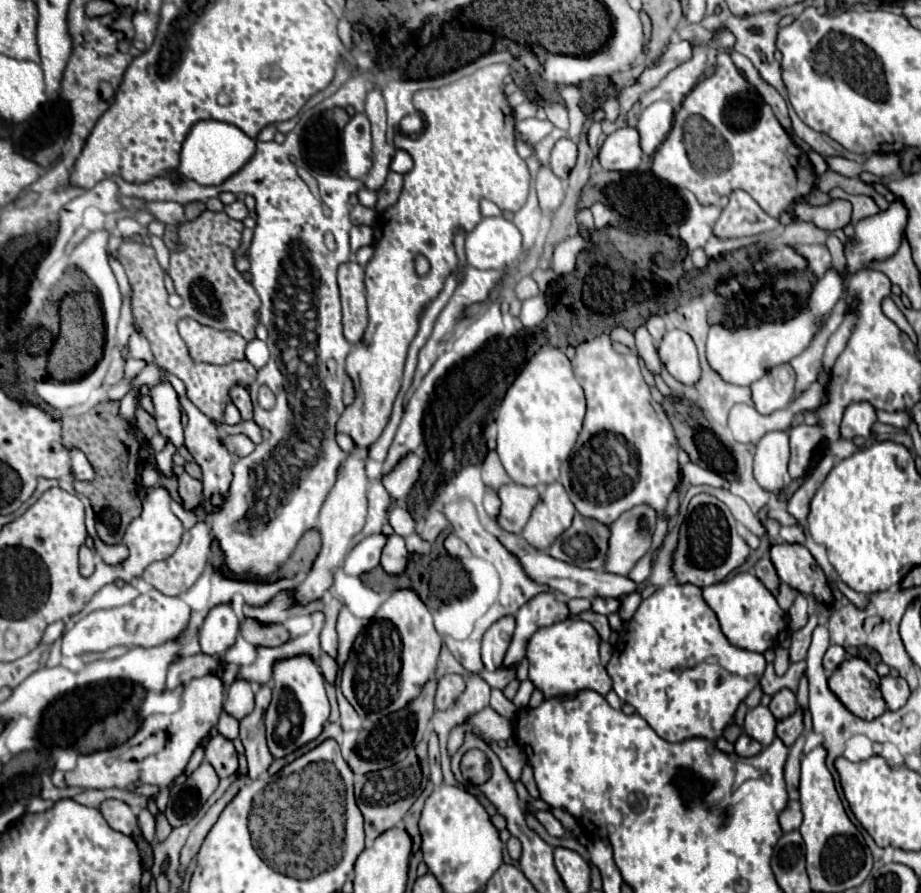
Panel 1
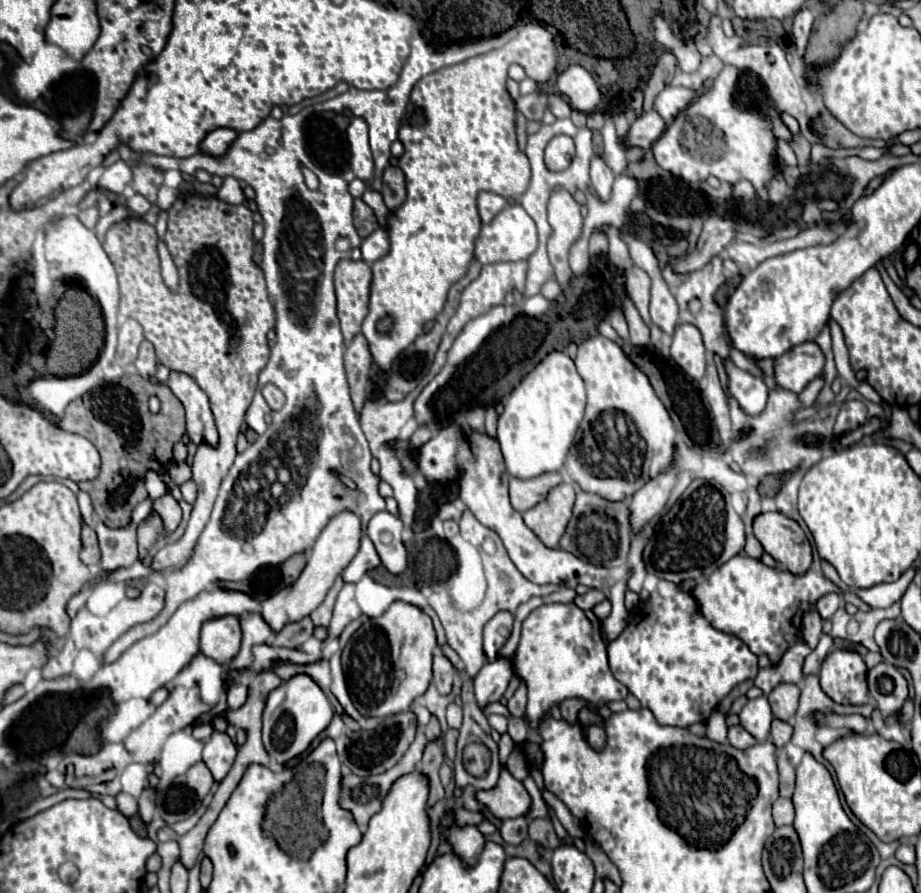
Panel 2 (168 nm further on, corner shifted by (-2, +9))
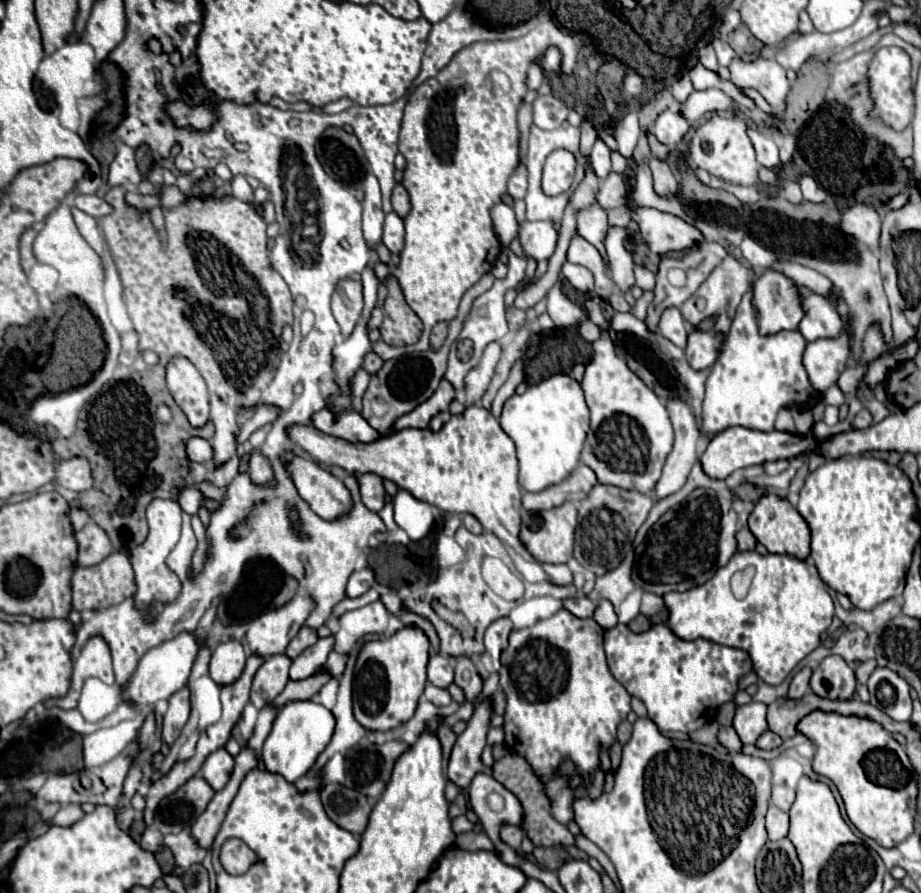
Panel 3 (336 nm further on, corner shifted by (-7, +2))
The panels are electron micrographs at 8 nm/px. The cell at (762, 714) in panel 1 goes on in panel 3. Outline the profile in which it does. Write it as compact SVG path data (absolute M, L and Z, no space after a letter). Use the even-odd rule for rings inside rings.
M751 701L737 707L733 727L743 743L755 743L767 731L767 705Z

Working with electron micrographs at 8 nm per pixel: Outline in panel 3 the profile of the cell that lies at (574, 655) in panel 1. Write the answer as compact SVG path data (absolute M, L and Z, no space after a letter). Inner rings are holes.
M567 609L557 611L549 619L537 621L533 627L513 631L509 637L509 647L501 653L501 687L507 693L507 709L505 709L505 745L511 753L517 753L529 761L537 775L541 775L545 783L545 793L551 799L553 817L567 825L573 817L571 801L579 795L579 791L567 787L567 777L555 777L555 769L561 765L563 757L569 757L581 775L593 773L599 765L599 747L609 749L609 745L617 737L617 725L631 711L631 695L627 689L609 673L605 651L603 651L603 627L593 619L579 619ZM541 639L551 647L541 647ZM563 661L567 665L567 683L563 687Z

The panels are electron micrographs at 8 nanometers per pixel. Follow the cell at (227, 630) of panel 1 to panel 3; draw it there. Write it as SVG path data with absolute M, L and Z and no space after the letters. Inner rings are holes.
M227 639L219 643L213 651L211 661L209 661L209 675L215 683L229 685L241 675L245 661L247 661L247 653L241 641Z

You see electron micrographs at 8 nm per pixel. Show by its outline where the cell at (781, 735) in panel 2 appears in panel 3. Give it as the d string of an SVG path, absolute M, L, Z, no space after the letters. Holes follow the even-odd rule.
M765 731L757 741L757 747L761 747L761 749L777 749L781 745L783 745L783 739L771 731Z

